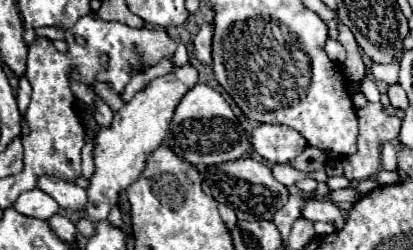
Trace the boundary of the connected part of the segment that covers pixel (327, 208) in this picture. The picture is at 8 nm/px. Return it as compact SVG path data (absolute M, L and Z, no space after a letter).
M304 197L304 207L302 207L302 217L316 223L316 221L328 221L334 223L336 229L342 229L344 217L340 213L340 207L332 199L318 201L314 197Z

